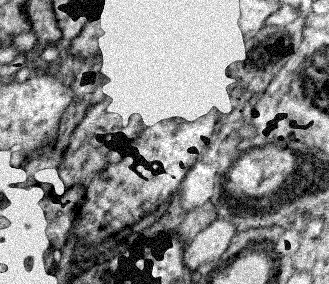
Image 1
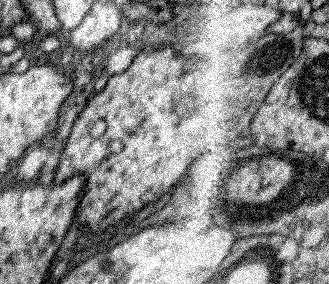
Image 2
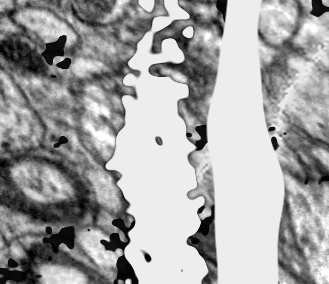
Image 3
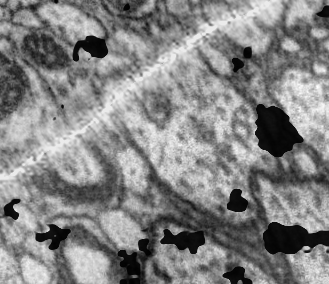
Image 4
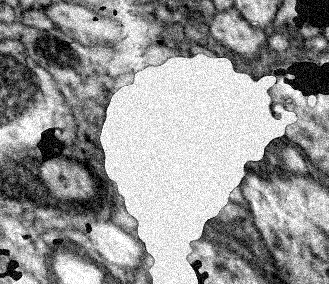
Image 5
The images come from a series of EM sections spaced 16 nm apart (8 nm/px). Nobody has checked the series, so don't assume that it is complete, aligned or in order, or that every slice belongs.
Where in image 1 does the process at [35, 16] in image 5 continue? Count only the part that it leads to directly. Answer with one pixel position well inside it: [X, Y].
[284, 15]

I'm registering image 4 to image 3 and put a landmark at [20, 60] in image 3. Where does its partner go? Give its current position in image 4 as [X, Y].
[46, 55]

